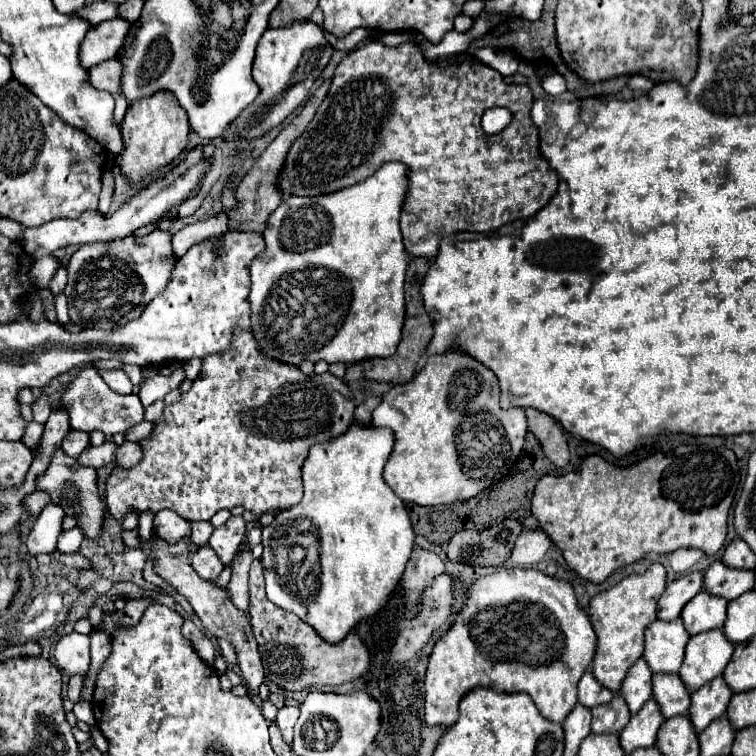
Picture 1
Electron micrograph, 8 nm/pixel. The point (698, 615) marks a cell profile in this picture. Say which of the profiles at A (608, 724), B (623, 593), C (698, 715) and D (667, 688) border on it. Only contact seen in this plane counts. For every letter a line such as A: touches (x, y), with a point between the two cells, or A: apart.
A: apart
B: apart
C: apart
D: apart

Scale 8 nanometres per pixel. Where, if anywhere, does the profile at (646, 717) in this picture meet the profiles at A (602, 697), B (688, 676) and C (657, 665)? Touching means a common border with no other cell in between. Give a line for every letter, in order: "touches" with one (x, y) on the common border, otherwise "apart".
A: apart
B: apart
C: apart

